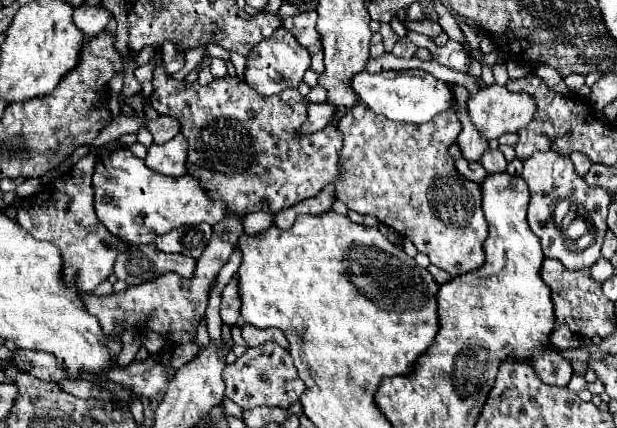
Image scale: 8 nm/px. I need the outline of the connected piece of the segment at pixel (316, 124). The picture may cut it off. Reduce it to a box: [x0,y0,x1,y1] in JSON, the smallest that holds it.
[299,103,333,134]

